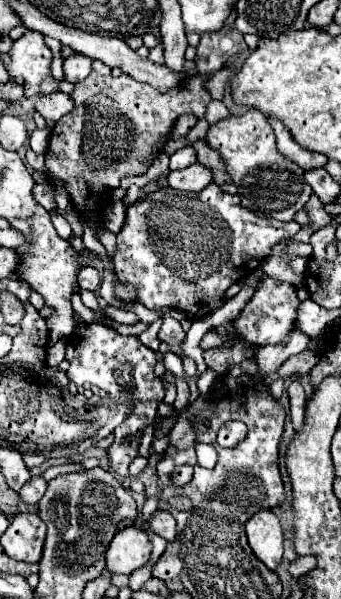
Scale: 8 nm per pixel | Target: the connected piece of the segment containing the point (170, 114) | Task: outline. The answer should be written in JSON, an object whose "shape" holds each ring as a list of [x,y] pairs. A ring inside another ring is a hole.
{"shape":[[[92,72],[76,84],[72,98],[74,110],[60,118],[50,134],[46,150],[46,178],[48,182],[62,182],[70,196],[72,208],[80,220],[92,228],[98,238],[98,224],[94,222],[94,204],[106,202],[108,188],[118,188],[126,176],[142,176],[150,168],[158,144],[166,138],[174,122],[182,114],[204,118],[210,94],[204,88],[206,76],[188,76],[180,90],[162,94],[148,84],[140,84],[130,76],[98,76]]]}

